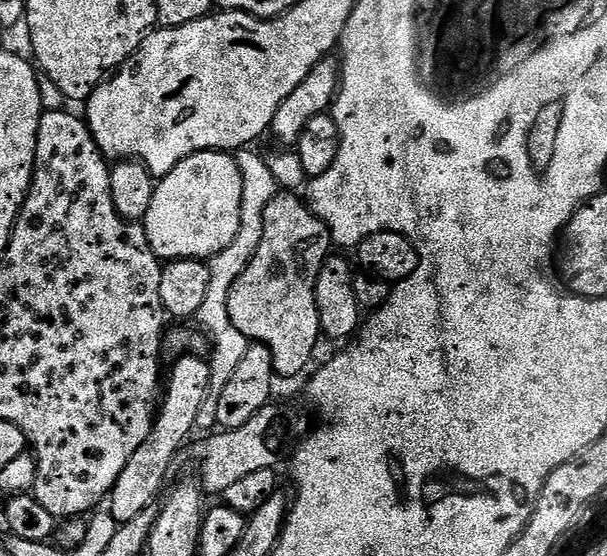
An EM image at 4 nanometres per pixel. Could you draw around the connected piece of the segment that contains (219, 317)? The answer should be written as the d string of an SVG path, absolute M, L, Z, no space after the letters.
M254 147L237 150L236 160L240 167L240 175L242 176L240 231L236 231L236 239L232 239L232 243L228 243L228 247L224 247L224 251L220 251L215 257L209 258L210 278L208 279L208 295L204 299L204 304L200 306L200 311L196 318L201 332L206 334L209 344L212 346L212 352L208 357L210 363L208 395L204 399L203 406L200 407L200 415L198 416L197 423L199 430L206 429L202 431L213 430L218 425L216 410L218 410L218 404L220 404L220 394L224 392L224 387L228 387L228 379L232 379L232 374L236 372L236 367L240 364L240 359L244 359L244 351L248 351L248 347L251 344L251 341L243 333L236 331L236 323L232 323L232 319L228 315L228 295L232 291L236 279L240 279L240 275L244 275L244 267L248 267L248 263L252 263L252 255L256 255L256 247L260 247L260 239L264 239L264 211L268 207L268 203L272 203L274 196L280 192L278 183L270 170L269 160L265 156L262 158L256 150L257 148Z

